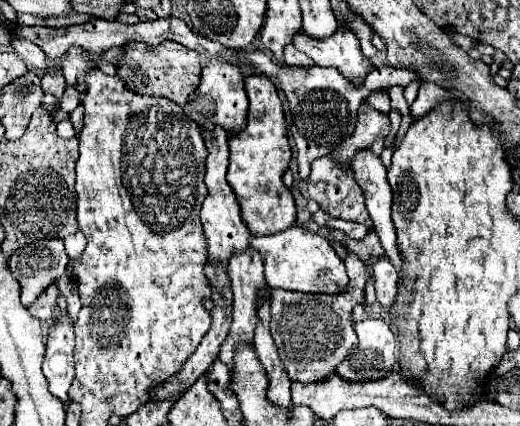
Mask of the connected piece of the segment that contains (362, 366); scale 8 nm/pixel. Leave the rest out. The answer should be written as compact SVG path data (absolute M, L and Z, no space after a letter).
M362 320L354 324L354 330L358 334L358 346L354 348L354 352L350 352L344 362L340 362L336 366L336 374L344 380L350 382L358 382L358 380L380 380L384 378L394 362L396 362L396 340L394 340L394 332L390 330L390 326L384 320Z

